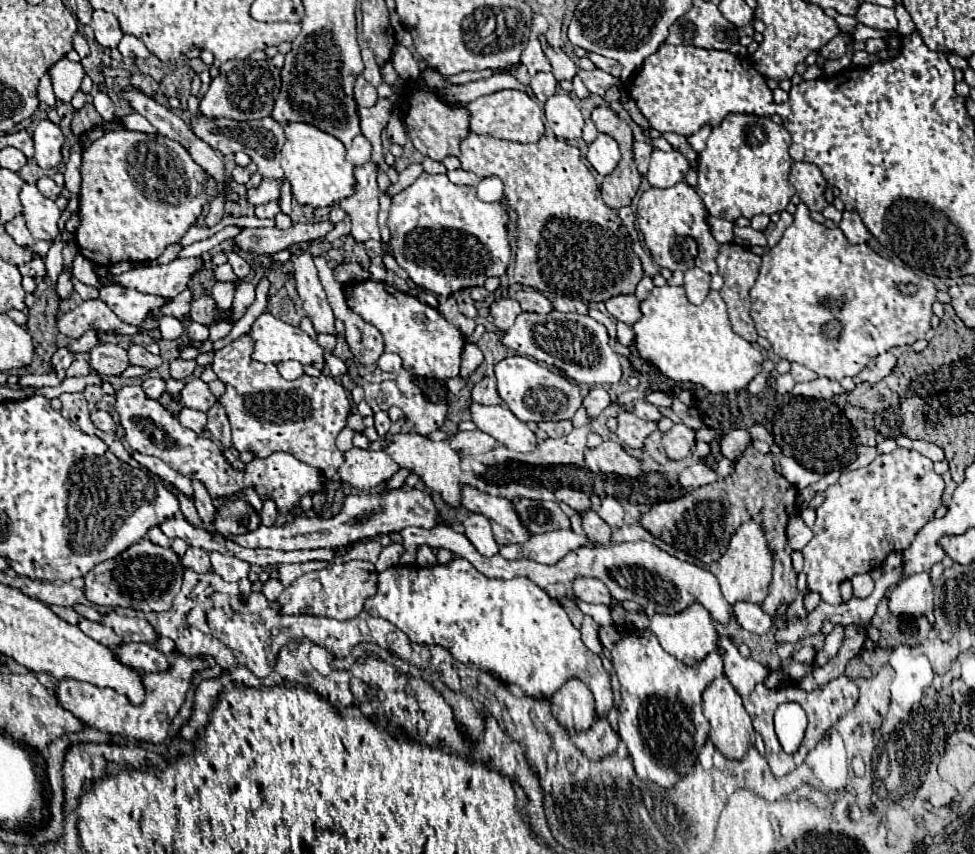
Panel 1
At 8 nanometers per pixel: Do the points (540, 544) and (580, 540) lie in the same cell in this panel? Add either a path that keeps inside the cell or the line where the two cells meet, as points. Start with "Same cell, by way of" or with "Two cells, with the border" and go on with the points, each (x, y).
Same cell, by way of (560, 541)

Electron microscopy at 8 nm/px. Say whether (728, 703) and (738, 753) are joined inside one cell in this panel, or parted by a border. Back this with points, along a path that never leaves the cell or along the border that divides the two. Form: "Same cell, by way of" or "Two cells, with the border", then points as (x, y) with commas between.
Same cell, by way of (736, 729)

